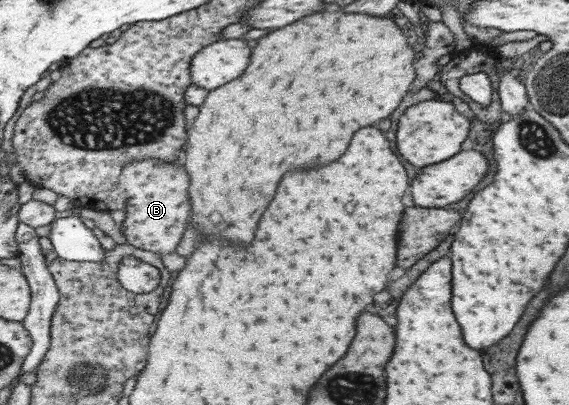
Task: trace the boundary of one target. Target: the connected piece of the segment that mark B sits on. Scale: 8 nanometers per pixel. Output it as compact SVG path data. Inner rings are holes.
M158 158L132 162L122 170L123 192L127 194L126 217L120 233L127 244L156 253L172 253L182 242L192 216L192 178L181 162L166 164Z

